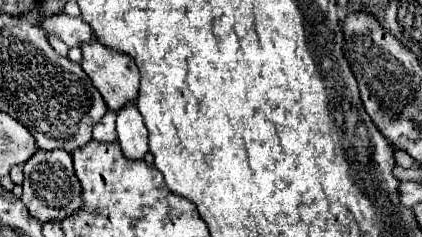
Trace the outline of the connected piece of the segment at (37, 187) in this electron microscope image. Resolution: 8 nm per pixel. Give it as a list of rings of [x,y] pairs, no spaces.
[[[36,150],[34,156],[24,164],[24,194],[22,202],[30,210],[30,214],[40,220],[62,220],[70,212],[78,210],[82,206],[80,198],[80,184],[72,168],[72,156],[66,150]]]

